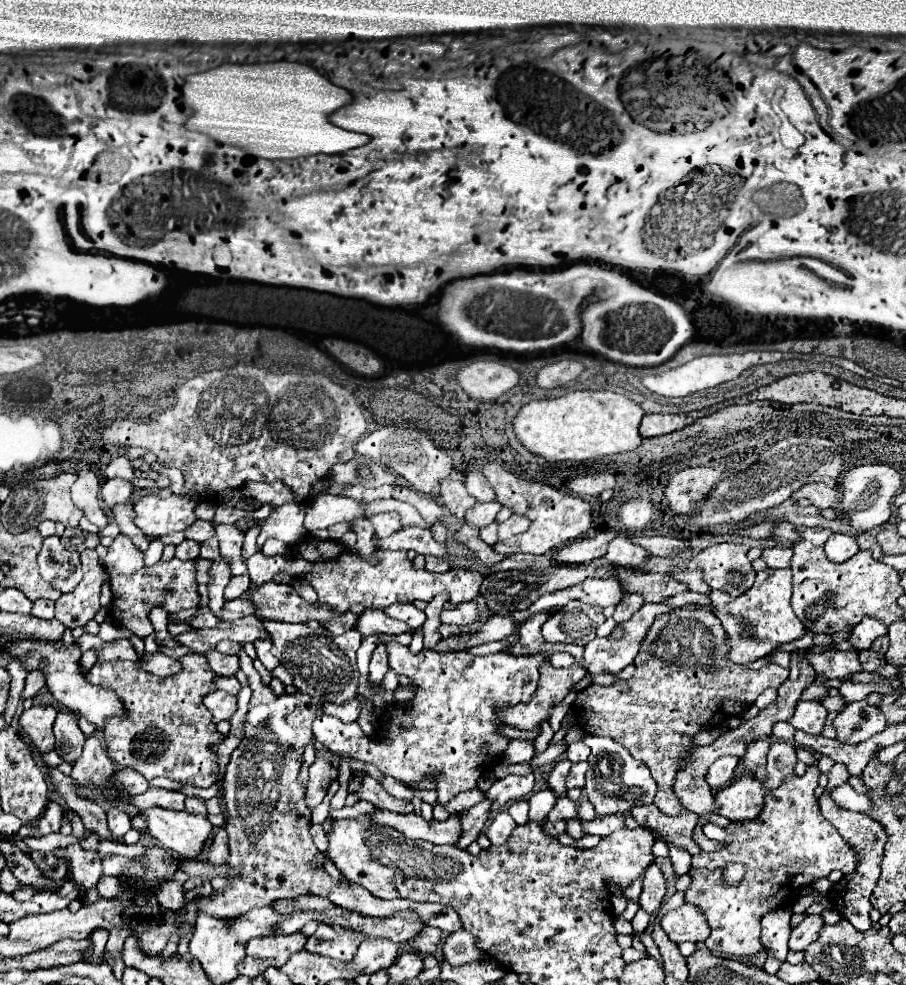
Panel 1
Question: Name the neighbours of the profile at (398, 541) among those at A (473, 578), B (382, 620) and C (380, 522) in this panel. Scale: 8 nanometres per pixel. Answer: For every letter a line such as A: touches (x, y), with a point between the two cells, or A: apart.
A: touches (391, 550)
B: apart
C: touches (387, 536)

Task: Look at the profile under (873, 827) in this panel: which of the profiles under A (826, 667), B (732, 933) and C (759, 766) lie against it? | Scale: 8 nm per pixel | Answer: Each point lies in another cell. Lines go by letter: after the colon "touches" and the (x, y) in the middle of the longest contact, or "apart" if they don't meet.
A: apart
B: touches (839, 834)
C: apart

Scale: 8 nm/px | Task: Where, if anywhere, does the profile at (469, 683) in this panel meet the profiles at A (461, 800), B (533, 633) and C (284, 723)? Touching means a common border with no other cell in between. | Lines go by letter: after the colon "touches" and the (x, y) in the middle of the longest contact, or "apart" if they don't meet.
A: touches (460, 793)
B: touches (523, 655)
C: touches (341, 719)

